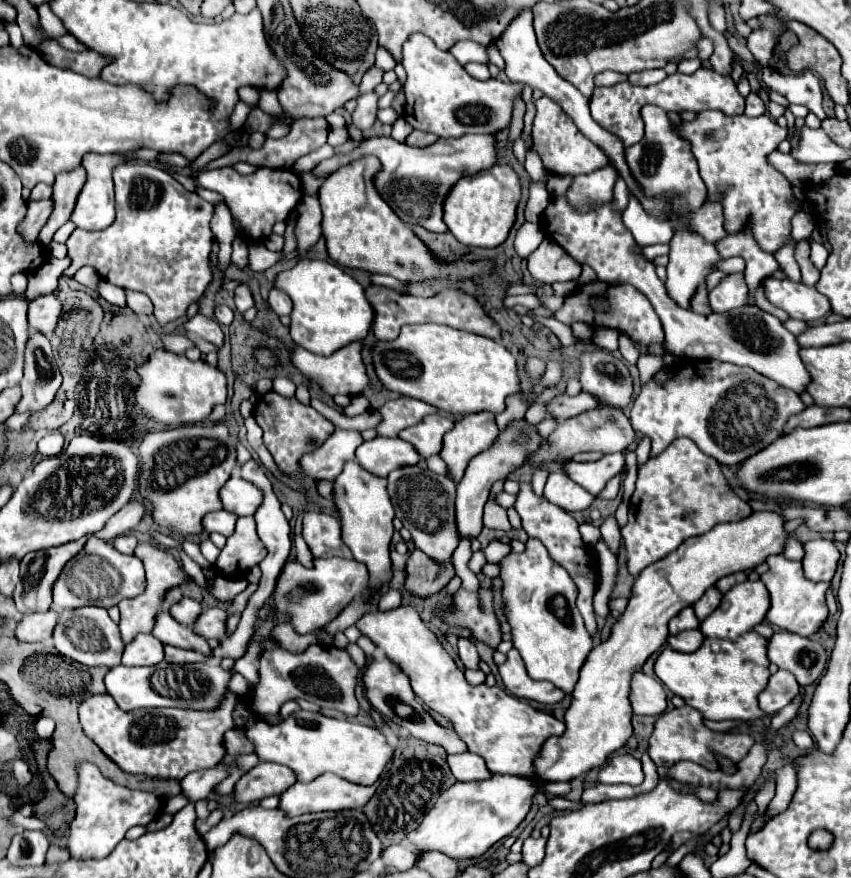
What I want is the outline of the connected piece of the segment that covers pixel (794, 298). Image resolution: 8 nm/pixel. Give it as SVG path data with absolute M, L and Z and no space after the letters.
M767 279L765 283L767 283L767 299L775 307L785 309L791 319L811 323L831 311L829 301L817 289L779 279Z

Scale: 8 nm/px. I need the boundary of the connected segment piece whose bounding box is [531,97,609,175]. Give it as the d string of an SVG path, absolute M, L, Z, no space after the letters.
M541 97L535 103L535 107L537 107L537 115L533 121L531 139L533 139L535 151L543 161L543 167L551 175L581 175L609 165L609 159L603 153L603 149L593 145L585 135L581 135L575 123L567 117L567 113L563 113L563 109L553 99Z

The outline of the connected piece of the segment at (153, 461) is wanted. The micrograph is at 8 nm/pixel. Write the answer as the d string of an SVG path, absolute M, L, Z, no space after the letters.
M195 423L183 427L169 427L163 431L147 433L139 445L141 457L141 473L137 479L137 495L143 503L151 505L151 517L157 525L169 529L171 533L179 533L181 537L193 537L203 531L203 517L207 513L219 511L219 489L231 475L235 465L235 449L229 437L229 429L223 423Z

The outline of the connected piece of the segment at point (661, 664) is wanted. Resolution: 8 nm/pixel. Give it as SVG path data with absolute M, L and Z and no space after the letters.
M755 631L745 633L737 641L719 641L707 639L703 647L695 653L679 653L671 647L665 647L655 661L655 675L679 697L685 699L687 705L695 707L705 719L723 721L723 719L741 719L741 721L757 721L761 719L761 709L757 705L757 695L767 687L769 681L769 659L767 659L767 643L769 639L761 637Z

